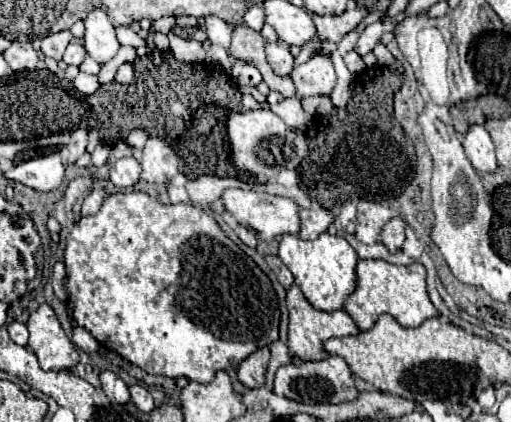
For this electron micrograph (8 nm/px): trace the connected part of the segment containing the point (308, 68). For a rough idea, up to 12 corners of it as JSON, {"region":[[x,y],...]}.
{"region":[[317,54],[291,72],[303,96],[329,96],[331,58]]}

